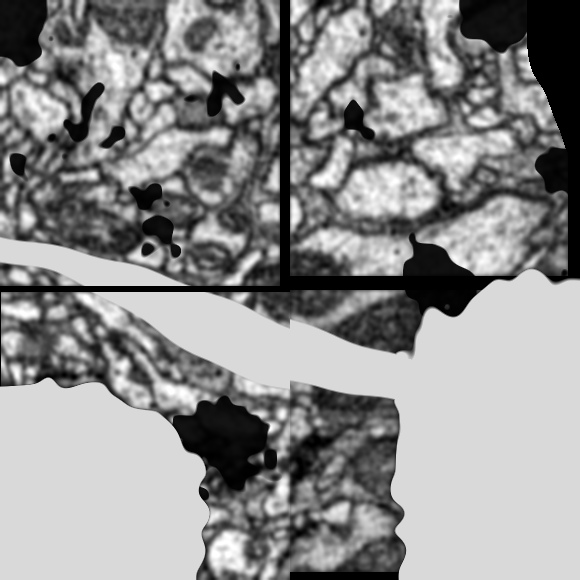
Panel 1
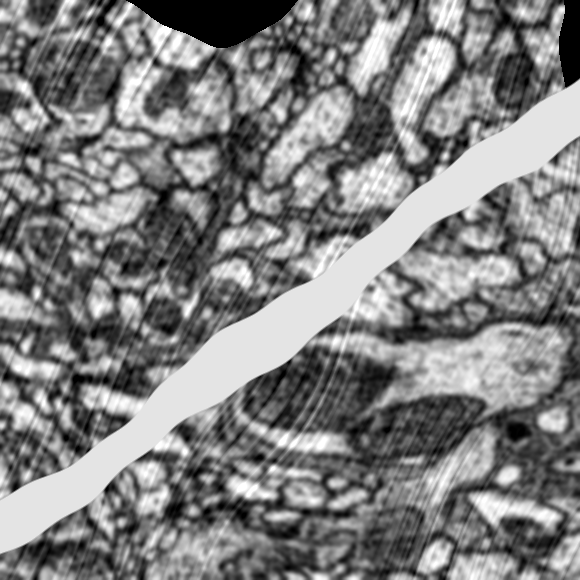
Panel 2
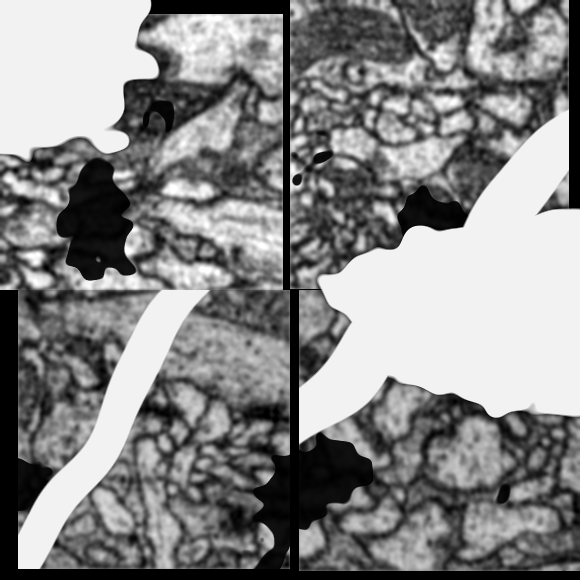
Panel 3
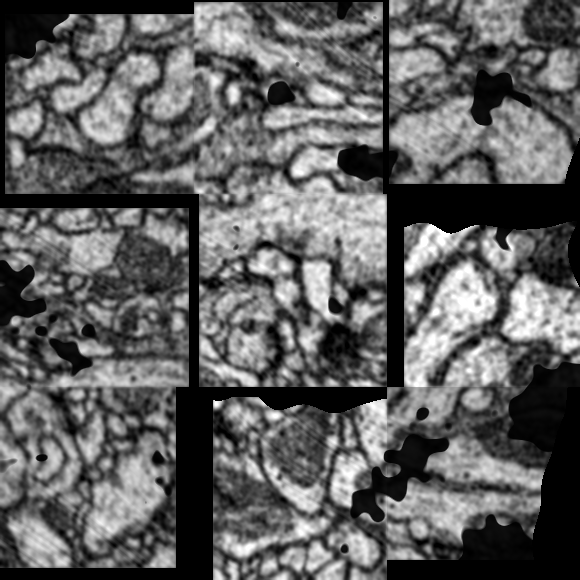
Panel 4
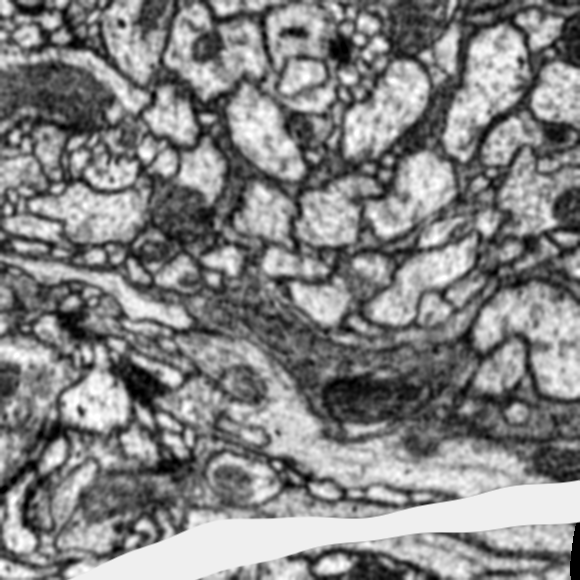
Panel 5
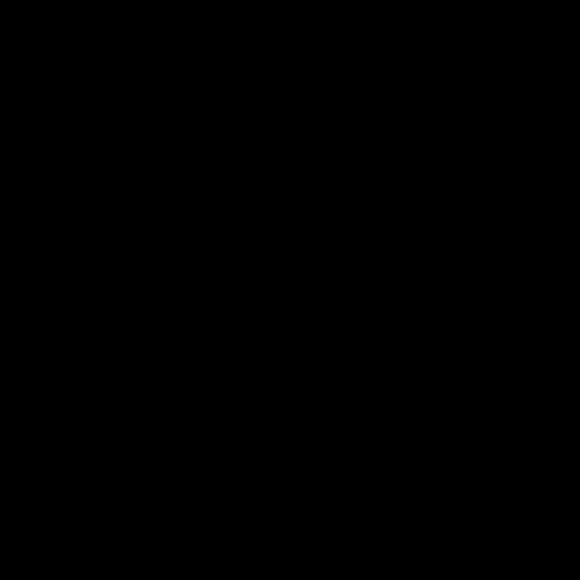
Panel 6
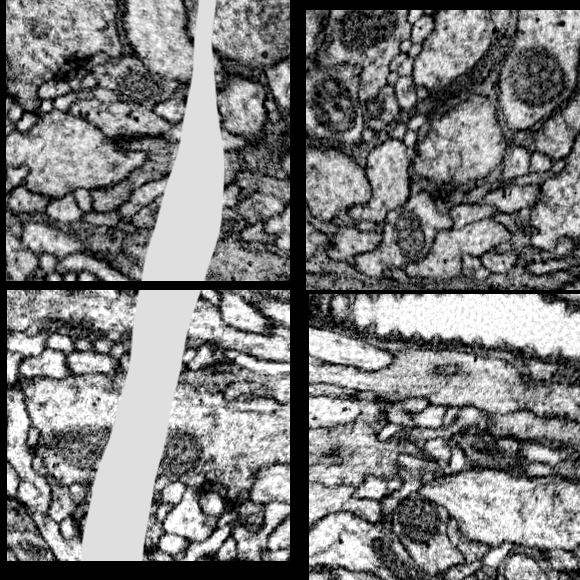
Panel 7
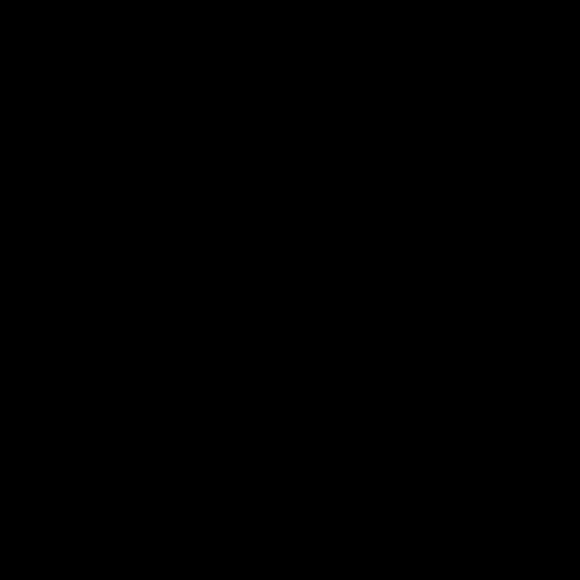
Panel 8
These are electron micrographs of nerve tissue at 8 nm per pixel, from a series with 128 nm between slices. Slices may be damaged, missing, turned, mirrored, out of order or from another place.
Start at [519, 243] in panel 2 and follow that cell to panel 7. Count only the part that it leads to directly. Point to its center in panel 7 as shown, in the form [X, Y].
[510, 199]

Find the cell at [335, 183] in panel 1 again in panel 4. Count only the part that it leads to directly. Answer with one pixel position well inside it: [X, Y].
[65, 99]

